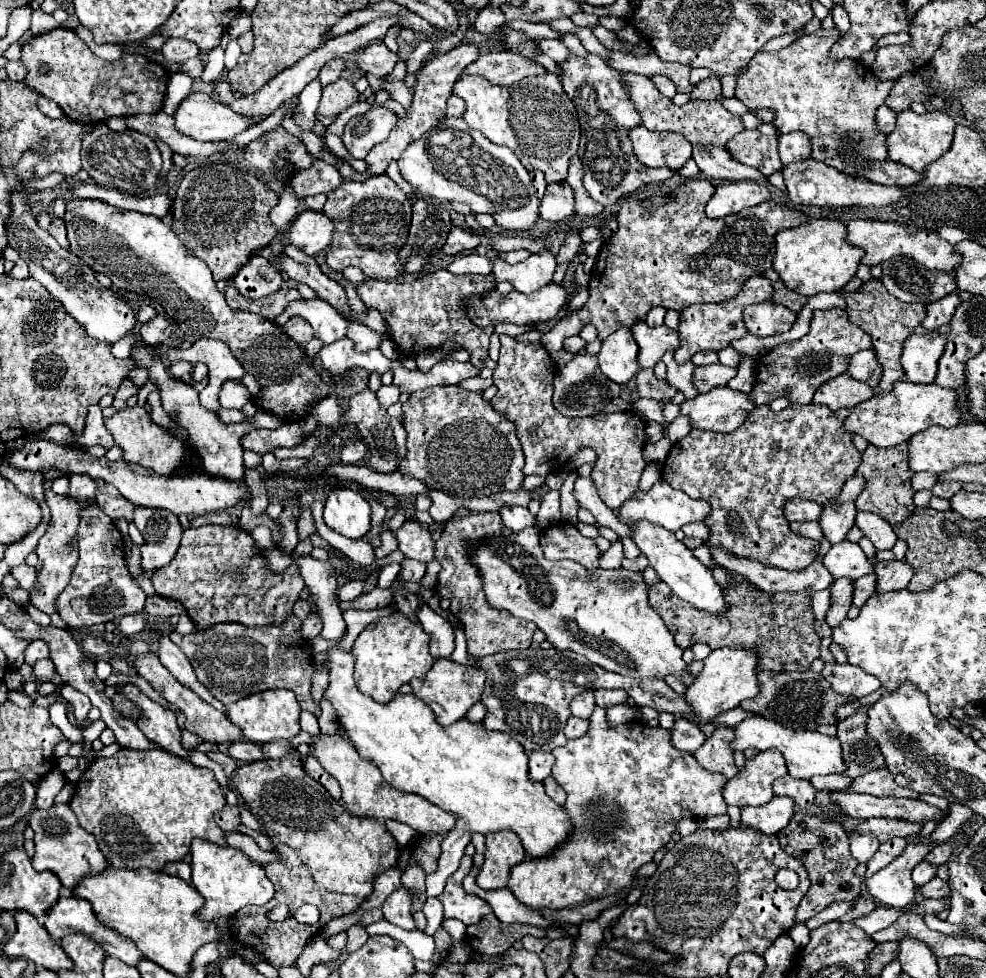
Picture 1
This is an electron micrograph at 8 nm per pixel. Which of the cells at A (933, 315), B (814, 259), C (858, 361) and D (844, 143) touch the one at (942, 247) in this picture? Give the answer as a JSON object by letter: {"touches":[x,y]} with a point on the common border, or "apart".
{"A":"apart","B":{"touches":[853,245]},"C":"apart","D":"apart"}

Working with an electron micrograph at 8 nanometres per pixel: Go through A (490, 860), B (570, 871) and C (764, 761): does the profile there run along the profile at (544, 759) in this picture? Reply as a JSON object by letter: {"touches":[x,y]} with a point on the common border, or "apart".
{"A":"apart","B":{"touches":[553,763]},"C":"apart"}

